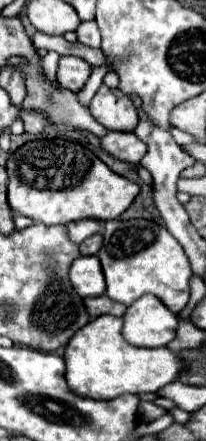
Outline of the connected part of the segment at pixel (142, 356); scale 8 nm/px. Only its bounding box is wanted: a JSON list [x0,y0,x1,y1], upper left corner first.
[66,316,188,400]

